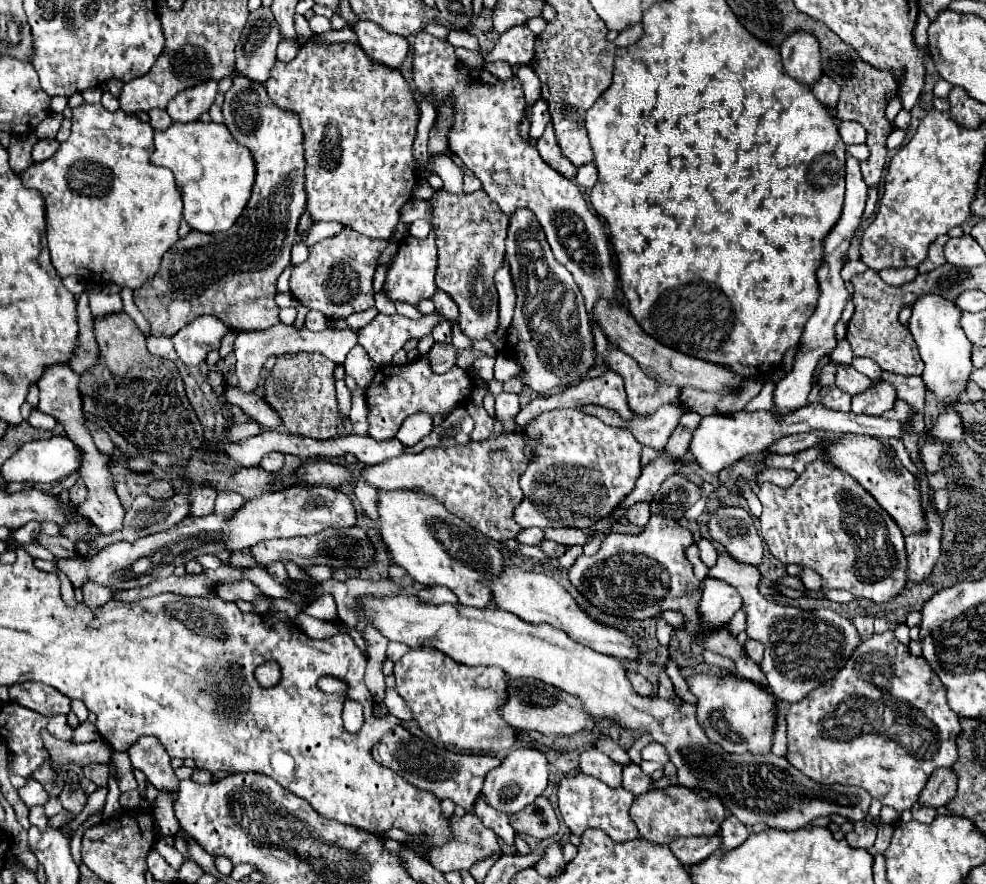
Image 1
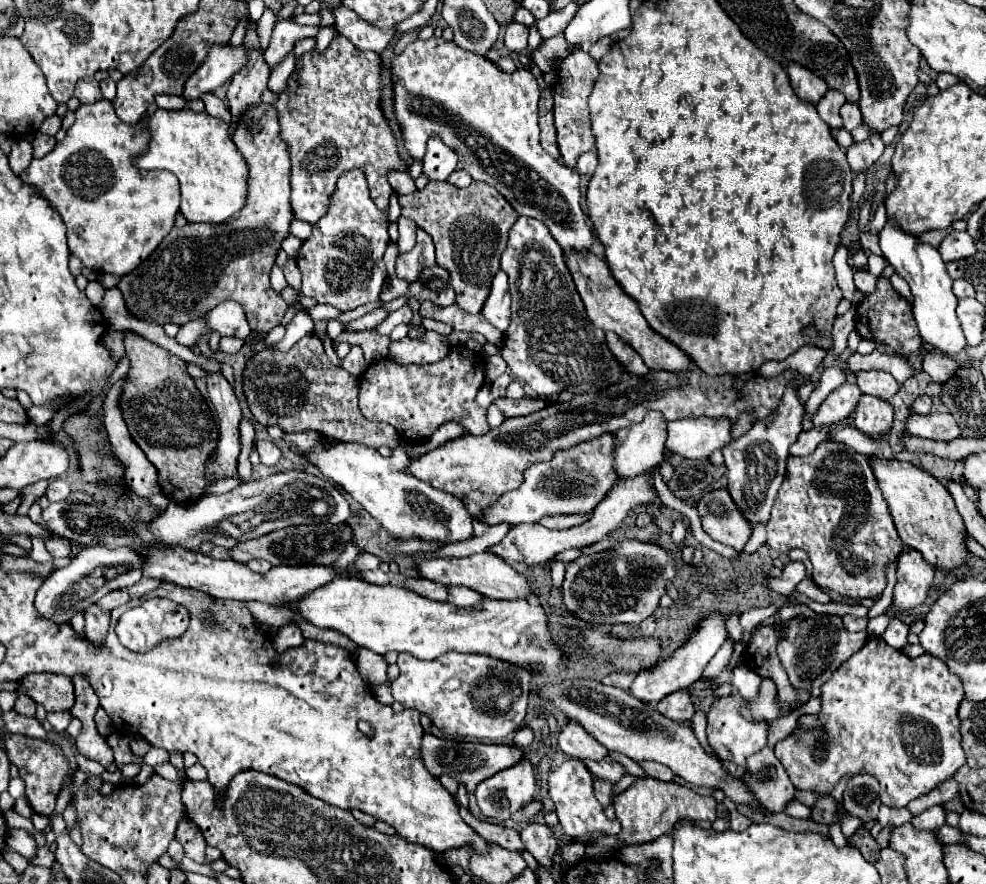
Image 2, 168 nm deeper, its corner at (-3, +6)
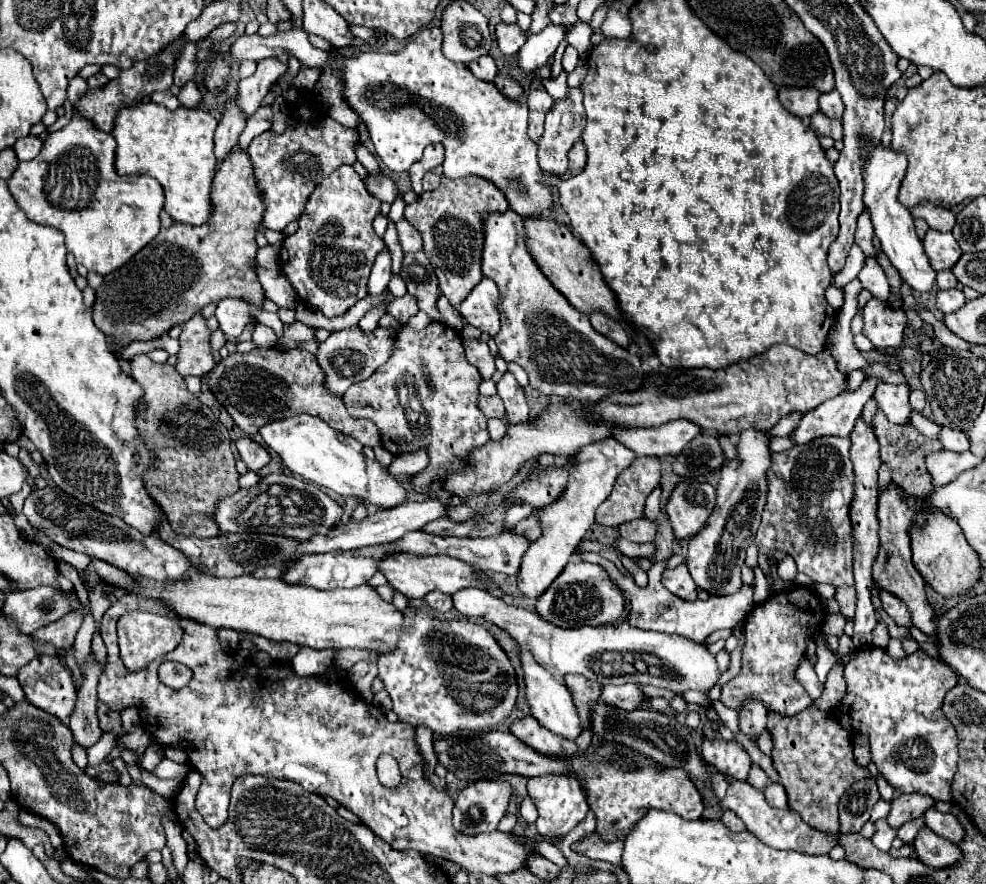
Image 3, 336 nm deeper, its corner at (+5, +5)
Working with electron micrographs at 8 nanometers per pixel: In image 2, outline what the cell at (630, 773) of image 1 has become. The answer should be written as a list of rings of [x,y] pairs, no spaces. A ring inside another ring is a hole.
[[[613,758],[601,760],[601,762],[597,762],[597,764],[589,764],[589,760],[587,760],[585,764],[587,764],[587,768],[589,768],[597,778],[603,778],[603,780],[609,780],[609,782],[617,782],[617,780],[621,780],[621,778],[627,774],[625,766],[619,764],[619,762],[613,760]]]

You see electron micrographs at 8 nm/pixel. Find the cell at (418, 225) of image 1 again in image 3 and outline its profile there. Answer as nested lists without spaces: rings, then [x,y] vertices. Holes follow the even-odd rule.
[[[385,249],[377,255],[377,261],[371,269],[369,283],[367,283],[367,295],[371,295],[371,297],[381,295],[387,289],[389,279],[391,279],[391,257],[389,257],[389,251]]]

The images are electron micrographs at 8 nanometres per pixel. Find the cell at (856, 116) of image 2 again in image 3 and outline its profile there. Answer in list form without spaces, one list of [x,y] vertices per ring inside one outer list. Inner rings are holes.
[[[833,89],[833,91],[829,91],[829,93],[823,93],[823,95],[819,97],[819,111],[821,111],[823,115],[833,117],[833,119],[841,119],[841,117],[843,117],[843,109],[845,109],[845,107],[843,107],[843,101],[841,101],[837,89]]]

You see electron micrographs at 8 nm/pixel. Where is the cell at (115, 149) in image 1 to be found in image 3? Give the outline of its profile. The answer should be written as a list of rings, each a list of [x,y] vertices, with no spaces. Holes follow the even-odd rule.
[[[75,115],[69,125],[49,133],[41,153],[27,163],[19,163],[7,181],[27,219],[59,229],[75,261],[99,275],[119,269],[157,237],[159,213],[165,201],[157,179],[117,175],[113,165],[115,145],[111,133],[103,133],[81,115]]]

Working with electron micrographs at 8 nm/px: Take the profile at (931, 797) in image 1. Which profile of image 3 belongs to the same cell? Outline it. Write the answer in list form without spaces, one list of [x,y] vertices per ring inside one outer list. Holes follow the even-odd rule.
[[[917,793],[899,795],[893,799],[891,813],[887,815],[887,823],[891,829],[899,829],[905,821],[921,817],[925,813],[925,809],[929,809],[933,805],[935,805],[935,801],[929,801],[929,797],[917,797]]]

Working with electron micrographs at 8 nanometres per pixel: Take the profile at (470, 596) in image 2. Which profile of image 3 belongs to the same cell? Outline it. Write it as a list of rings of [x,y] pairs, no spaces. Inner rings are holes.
[[[469,587],[461,589],[453,595],[455,609],[465,617],[483,617],[489,623],[509,631],[509,635],[525,649],[529,649],[535,657],[535,661],[545,667],[549,673],[553,673],[557,679],[563,679],[567,673],[579,673],[585,675],[591,681],[597,681],[599,685],[611,685],[611,683],[645,683],[669,689],[673,693],[685,693],[687,689],[695,689],[701,693],[711,691],[711,687],[719,681],[721,673],[717,667],[715,657],[707,651],[703,643],[689,641],[681,635],[669,635],[669,633],[657,633],[657,631],[643,631],[637,627],[631,627],[627,621],[619,627],[581,627],[581,629],[557,629],[555,625],[549,625],[537,617],[533,611],[525,611],[515,605],[507,605],[503,599],[493,599],[487,591]]]

